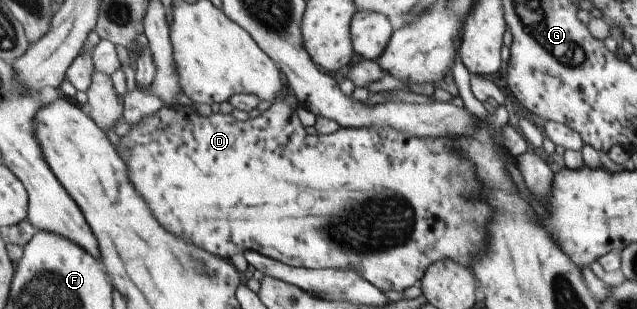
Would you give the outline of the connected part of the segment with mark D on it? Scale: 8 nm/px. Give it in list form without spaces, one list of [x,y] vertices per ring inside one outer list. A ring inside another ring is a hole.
[[[281,100],[271,103],[270,107],[261,114],[245,121],[236,120],[231,114],[220,114],[220,112],[211,113],[207,117],[199,116],[196,110],[188,106],[162,106],[156,113],[142,117],[140,121],[129,125],[128,133],[119,137],[118,145],[114,147],[125,163],[130,183],[134,183],[134,189],[144,199],[144,203],[150,203],[148,209],[152,211],[160,227],[188,241],[189,244],[225,260],[229,260],[229,257],[236,253],[252,250],[297,268],[300,266],[314,269],[332,266],[350,267],[377,290],[403,291],[406,287],[418,284],[425,269],[434,262],[450,260],[470,268],[470,257],[476,255],[476,251],[484,249],[482,245],[484,245],[484,233],[486,233],[486,221],[488,221],[488,205],[480,201],[478,193],[482,187],[476,183],[472,175],[472,163],[468,163],[468,159],[462,159],[458,155],[453,141],[447,137],[412,137],[390,126],[353,128],[340,126],[328,135],[309,136],[304,132],[304,126],[299,122],[297,115]],[[326,245],[334,245],[338,251],[350,249],[350,261],[348,263],[326,261],[328,265],[324,261],[318,261],[318,255]]]

